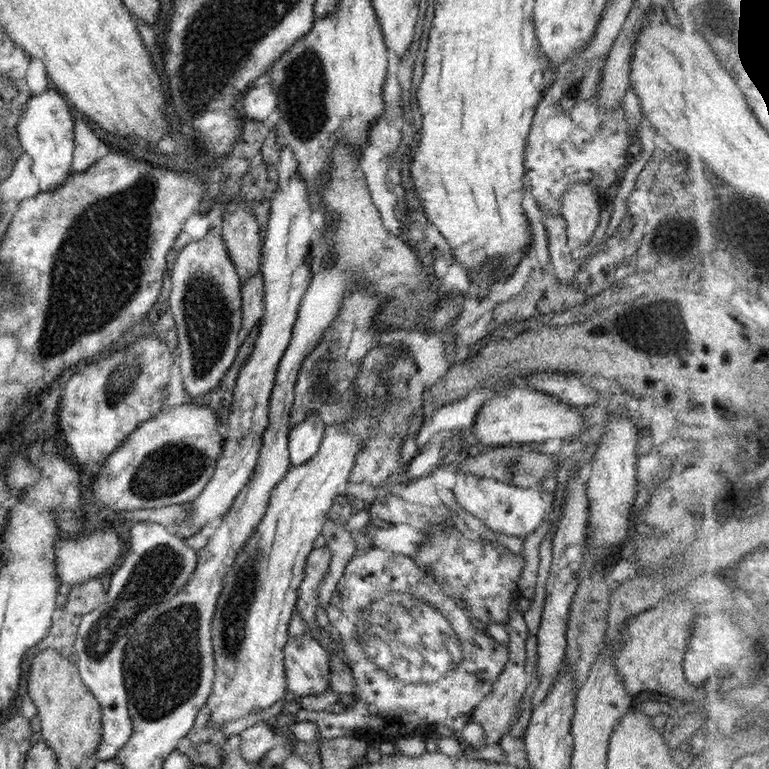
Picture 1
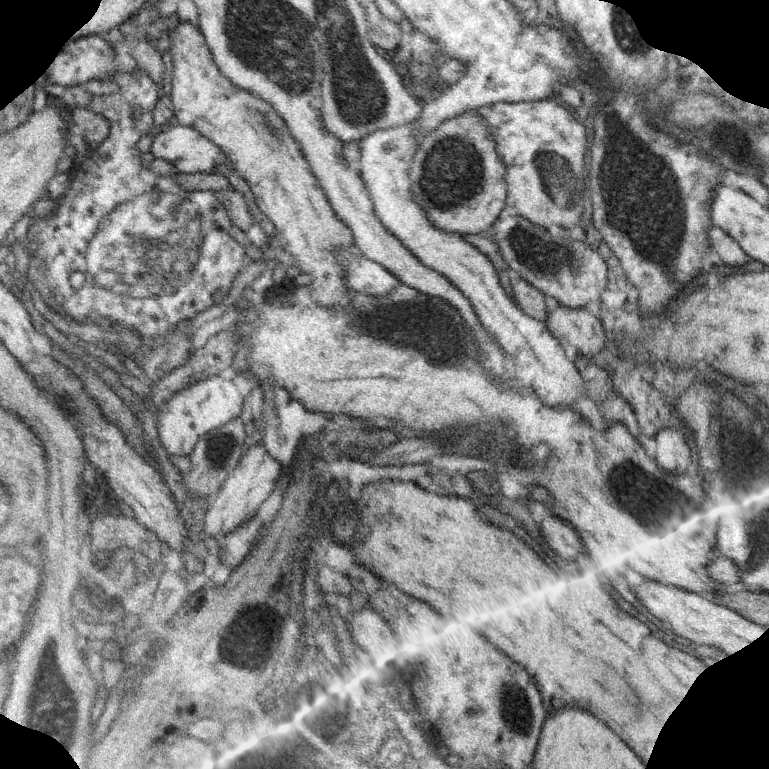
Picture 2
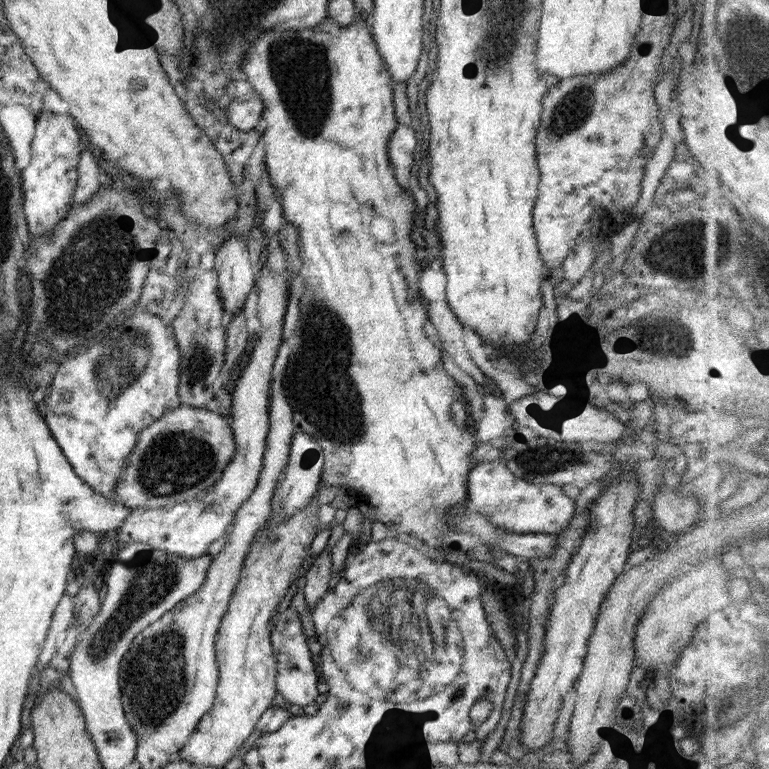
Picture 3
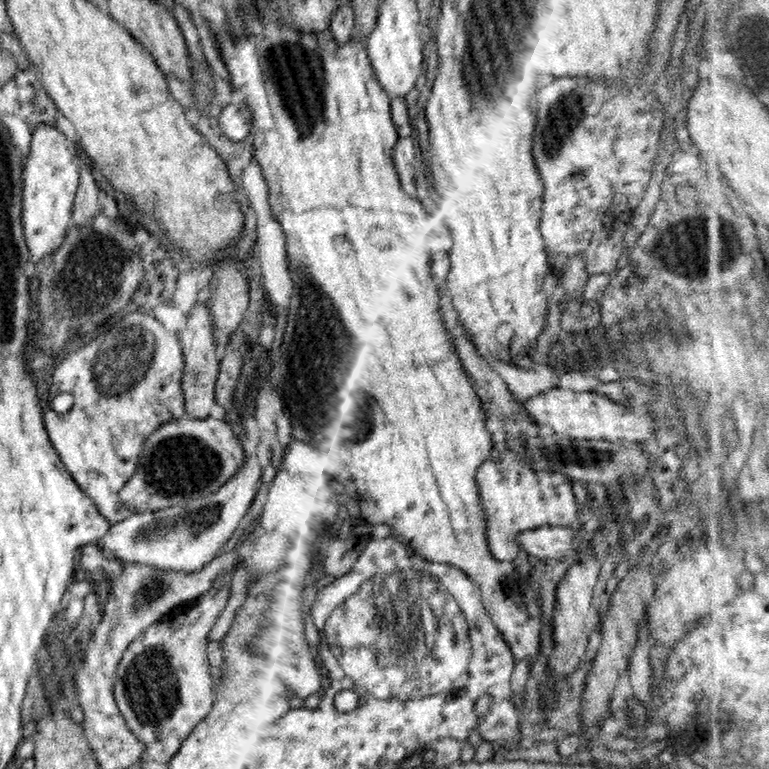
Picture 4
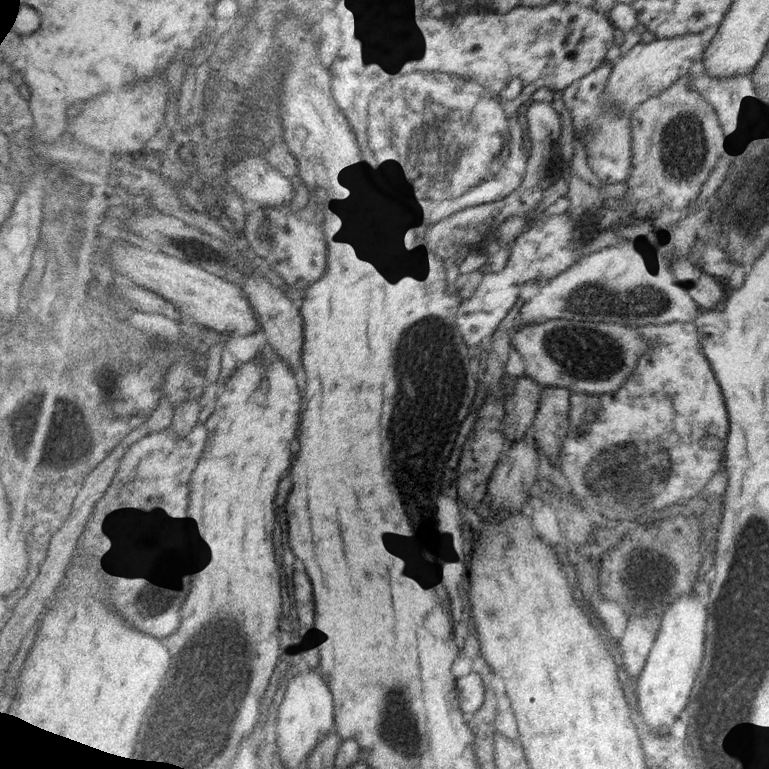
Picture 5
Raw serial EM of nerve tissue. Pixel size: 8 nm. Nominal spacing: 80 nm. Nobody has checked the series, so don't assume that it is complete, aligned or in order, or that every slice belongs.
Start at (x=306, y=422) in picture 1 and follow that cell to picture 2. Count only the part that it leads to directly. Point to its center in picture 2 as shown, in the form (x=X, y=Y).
(x=368, y=278)

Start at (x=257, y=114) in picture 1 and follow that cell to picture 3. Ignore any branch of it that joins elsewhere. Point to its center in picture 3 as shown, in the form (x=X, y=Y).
(x=245, y=113)

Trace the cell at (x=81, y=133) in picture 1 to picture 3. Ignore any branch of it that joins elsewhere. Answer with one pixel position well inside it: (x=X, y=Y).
(x=88, y=185)

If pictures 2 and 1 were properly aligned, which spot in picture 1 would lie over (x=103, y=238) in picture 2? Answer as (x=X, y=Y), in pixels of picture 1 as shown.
(x=431, y=679)

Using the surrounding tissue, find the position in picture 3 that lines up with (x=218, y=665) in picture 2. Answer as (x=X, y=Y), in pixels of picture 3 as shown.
(x=701, y=348)

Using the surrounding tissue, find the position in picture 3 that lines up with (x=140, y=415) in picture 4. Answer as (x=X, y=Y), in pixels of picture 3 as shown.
(x=143, y=409)

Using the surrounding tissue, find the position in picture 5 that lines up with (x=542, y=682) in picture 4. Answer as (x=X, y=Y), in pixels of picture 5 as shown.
(x=305, y=49)

